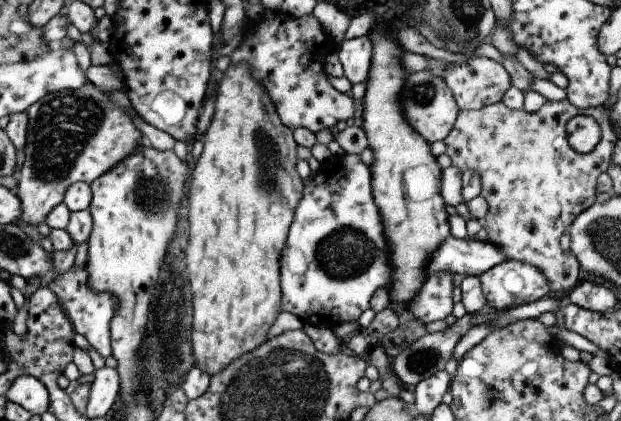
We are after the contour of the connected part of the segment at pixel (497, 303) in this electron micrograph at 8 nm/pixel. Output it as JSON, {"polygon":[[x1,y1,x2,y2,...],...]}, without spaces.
{"polygon":[[506,260,479,276,487,304,496,311,534,303,552,287,544,271,520,260]]}

